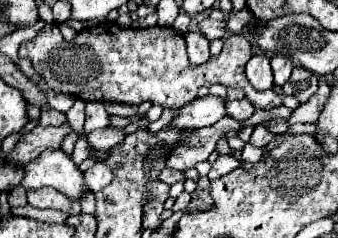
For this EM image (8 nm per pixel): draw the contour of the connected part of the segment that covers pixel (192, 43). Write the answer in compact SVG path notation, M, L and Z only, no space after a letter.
M189 32L185 36L185 40L187 40L189 62L193 62L195 66L205 64L209 60L209 40L203 34L197 34L197 32Z

